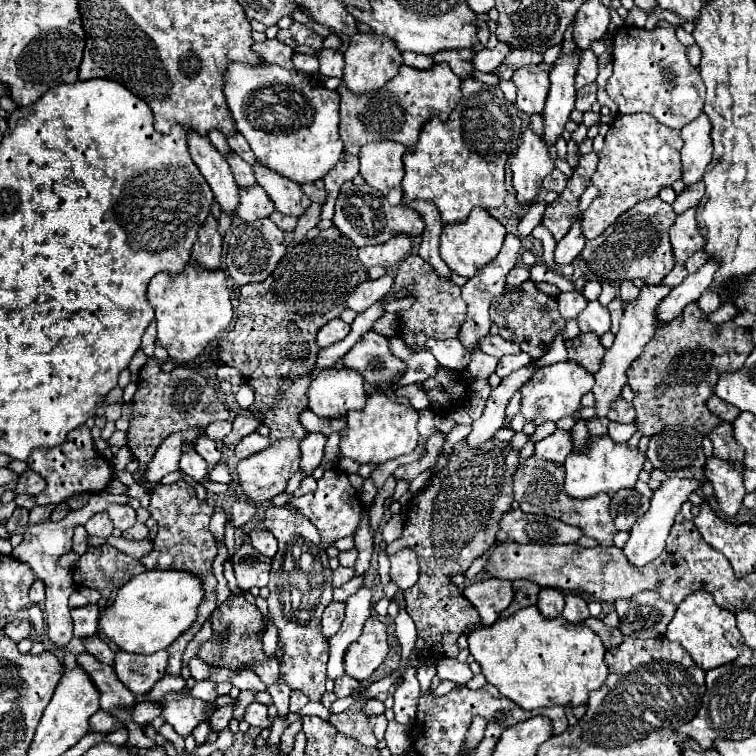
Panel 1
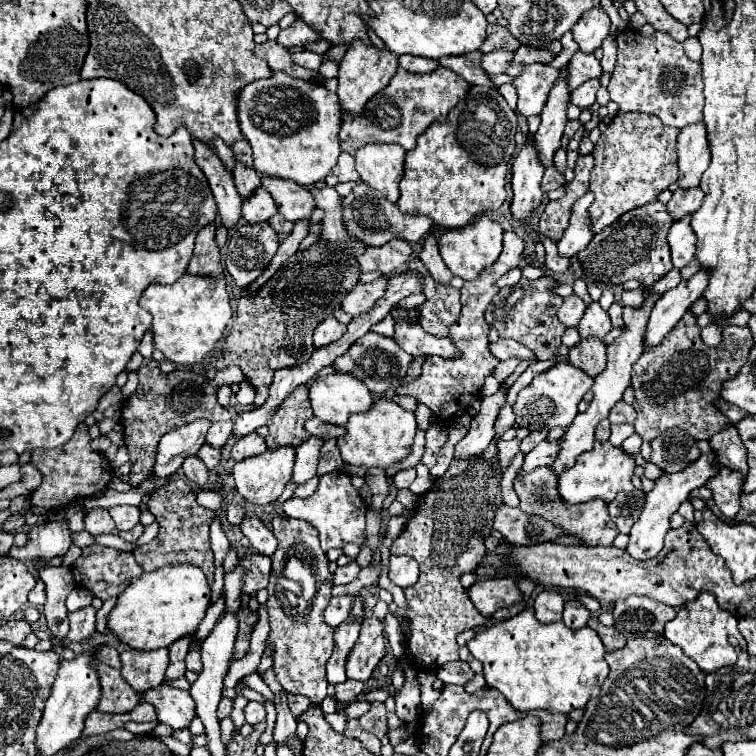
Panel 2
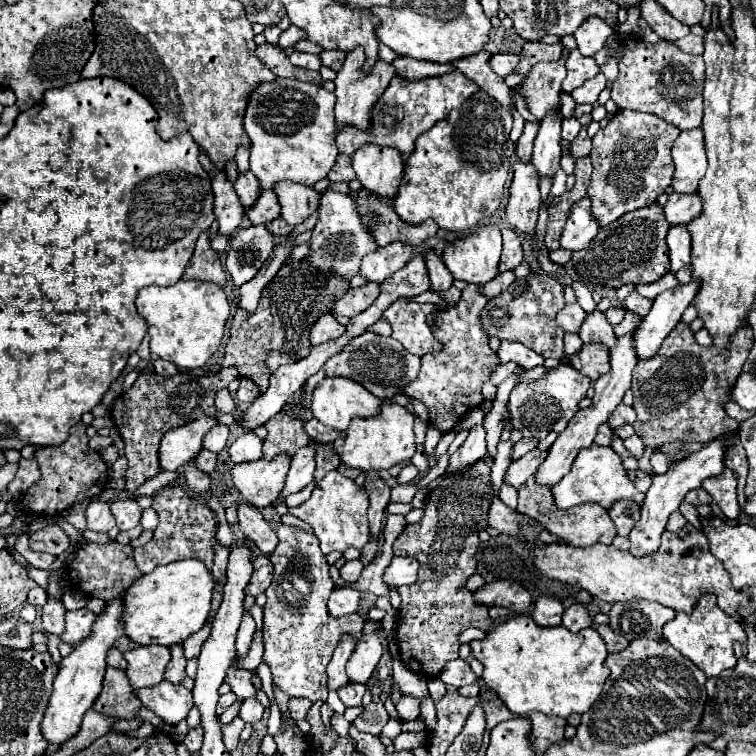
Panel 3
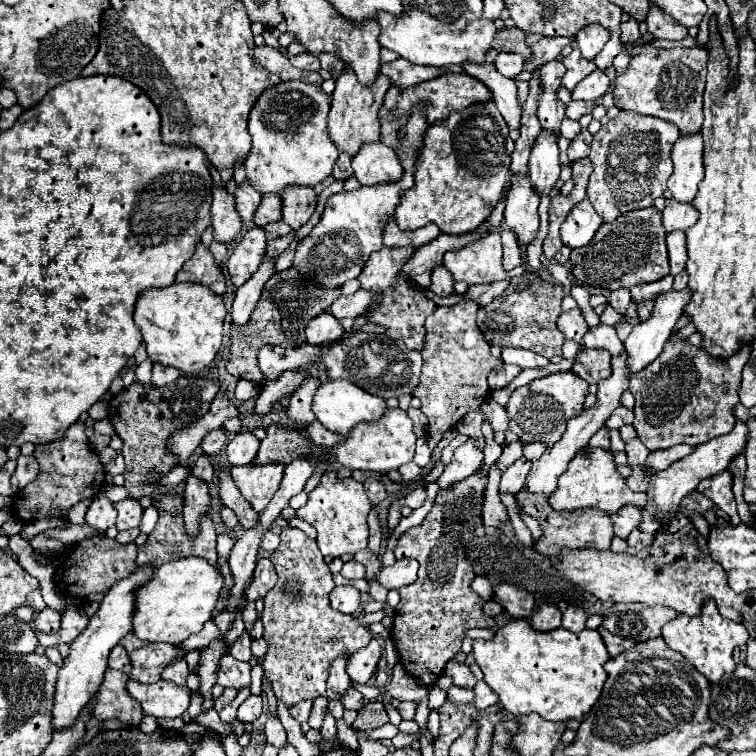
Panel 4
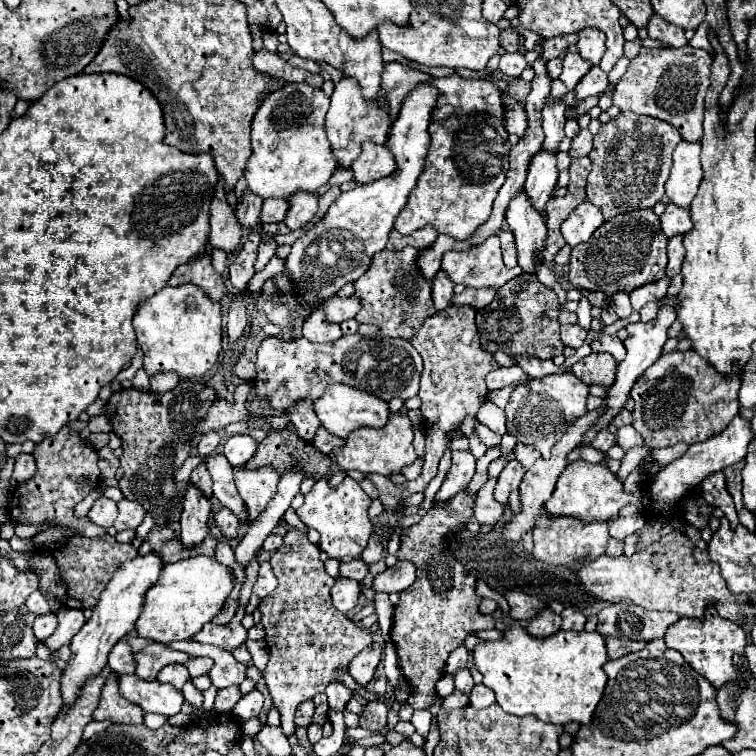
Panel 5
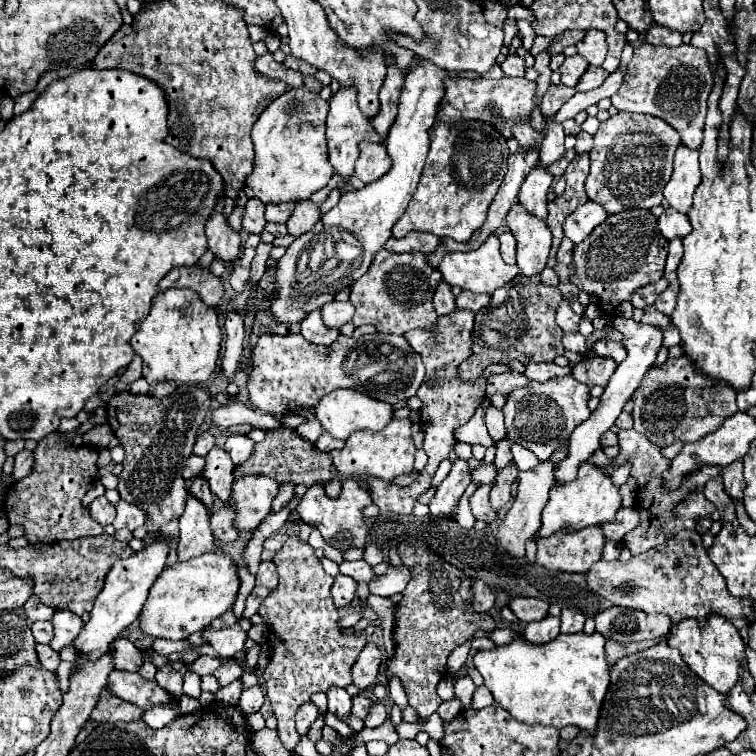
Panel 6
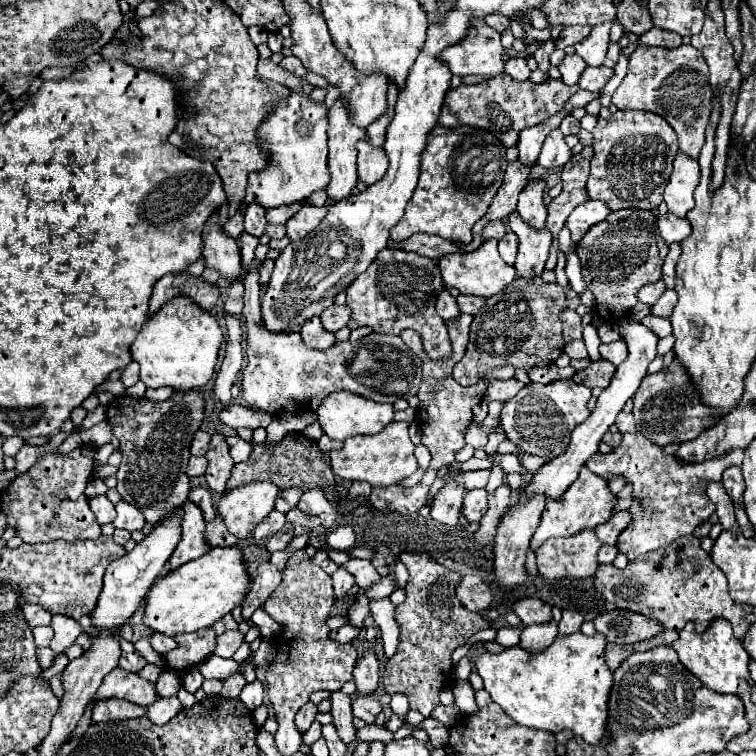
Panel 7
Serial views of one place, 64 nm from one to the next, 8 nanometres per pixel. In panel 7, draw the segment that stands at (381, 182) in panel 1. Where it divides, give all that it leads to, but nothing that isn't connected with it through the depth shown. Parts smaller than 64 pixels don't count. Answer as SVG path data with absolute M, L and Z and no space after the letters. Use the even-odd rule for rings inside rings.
M360 140L356 148L358 148L358 180L370 186L386 174L388 156L384 148L376 148L364 140Z

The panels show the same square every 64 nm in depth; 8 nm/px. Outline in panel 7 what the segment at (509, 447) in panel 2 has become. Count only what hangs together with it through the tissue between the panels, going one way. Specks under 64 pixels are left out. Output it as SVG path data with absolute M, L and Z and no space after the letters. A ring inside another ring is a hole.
M484 488L482 490L470 490L470 492L466 492L462 510L464 510L464 514L466 514L466 518L470 522L478 522L484 516L484 512L488 508L486 496L488 496L488 492Z

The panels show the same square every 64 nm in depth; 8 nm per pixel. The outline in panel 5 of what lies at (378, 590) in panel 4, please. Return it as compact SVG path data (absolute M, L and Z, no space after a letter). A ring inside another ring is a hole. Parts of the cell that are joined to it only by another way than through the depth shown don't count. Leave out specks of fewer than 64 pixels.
M376 592L374 604L376 604L376 614L378 614L378 624L380 624L382 636L388 638L390 628L392 628L392 610L394 610L394 606L390 604L386 592Z

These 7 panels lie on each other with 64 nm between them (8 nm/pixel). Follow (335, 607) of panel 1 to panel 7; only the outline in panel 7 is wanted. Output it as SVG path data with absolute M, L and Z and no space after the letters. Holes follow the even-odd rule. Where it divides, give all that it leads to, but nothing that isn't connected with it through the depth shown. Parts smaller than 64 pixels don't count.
M338 568L332 574L332 580L334 580L334 596L336 596L336 600L344 600L348 596L348 590L356 584L354 576L344 568Z

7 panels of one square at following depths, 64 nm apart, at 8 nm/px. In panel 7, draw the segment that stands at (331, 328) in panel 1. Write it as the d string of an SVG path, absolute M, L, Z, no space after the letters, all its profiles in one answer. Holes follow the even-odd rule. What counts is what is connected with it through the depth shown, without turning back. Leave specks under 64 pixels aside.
M312 316L310 320L304 322L304 328L300 330L300 336L302 336L304 344L308 344L310 348L320 348L320 350L330 348L336 342L334 334L322 328L318 316Z

